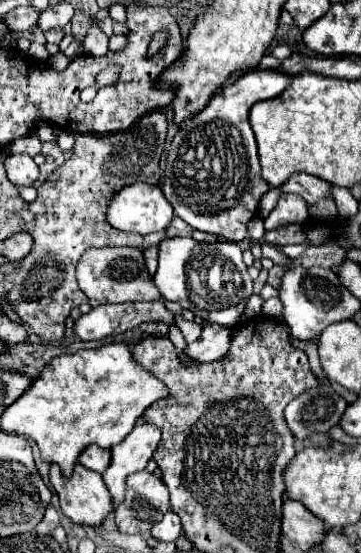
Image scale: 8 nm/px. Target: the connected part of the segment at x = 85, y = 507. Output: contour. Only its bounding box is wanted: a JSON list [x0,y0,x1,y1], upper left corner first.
[51,464,113,526]

